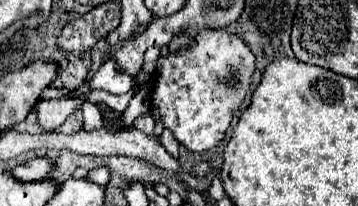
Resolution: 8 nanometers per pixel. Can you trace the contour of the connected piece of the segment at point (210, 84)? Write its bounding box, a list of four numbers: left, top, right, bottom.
[152,30,254,150]

